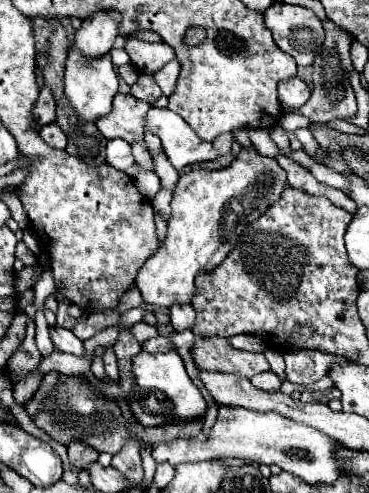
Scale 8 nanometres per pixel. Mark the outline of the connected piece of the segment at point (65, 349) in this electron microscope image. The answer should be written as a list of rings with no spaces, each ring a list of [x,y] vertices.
[[[58,325],[50,327],[50,339],[54,343],[54,347],[62,353],[74,353],[74,355],[82,355],[84,353],[84,345],[82,341],[68,329],[62,329]]]

